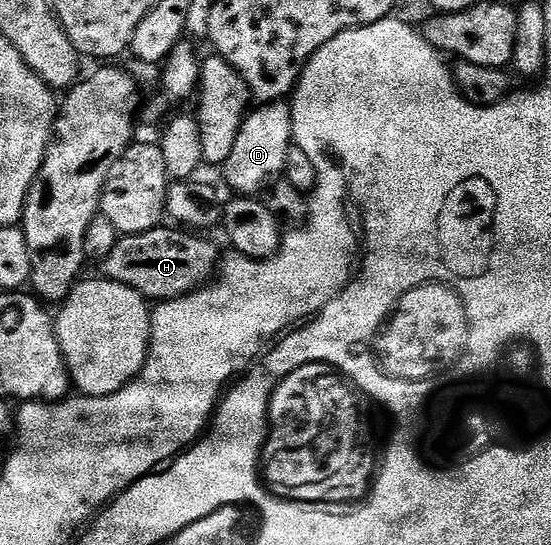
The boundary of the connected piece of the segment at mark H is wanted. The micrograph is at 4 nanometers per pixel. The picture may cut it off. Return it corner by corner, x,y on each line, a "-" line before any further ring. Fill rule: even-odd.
160,224
149,232
120,237
117,248
101,264
101,274
104,279
128,285
147,300
166,300
191,294
207,285
216,277
220,262
221,253
207,236

